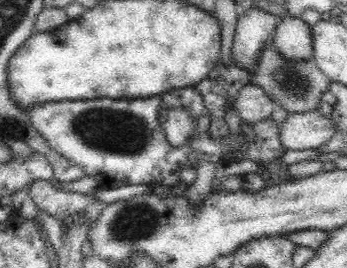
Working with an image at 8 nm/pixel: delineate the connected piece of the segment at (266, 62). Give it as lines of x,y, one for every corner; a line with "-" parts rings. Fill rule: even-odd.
272,42
262,51
257,66
251,73
251,83
256,87
261,87
276,105
281,105
284,109
288,109
289,113
319,109
320,95
322,95
322,91
329,89
328,84
330,82
326,75
322,73
322,70
316,66
314,58
302,60
298,63
286,62
275,51

